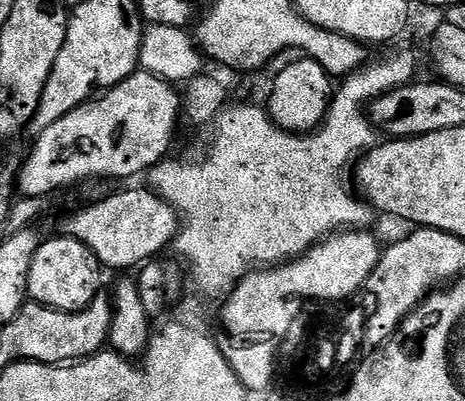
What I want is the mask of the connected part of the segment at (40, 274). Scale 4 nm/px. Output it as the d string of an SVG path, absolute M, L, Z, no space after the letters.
M57 236L51 241L43 240L39 244L36 255L32 259L32 271L28 271L28 297L36 305L47 305L49 309L56 311L78 313L80 310L88 308L92 299L96 299L96 295L103 288L102 273L104 274L104 266L99 263L98 256L91 249L84 247L84 243L80 243L74 237Z

